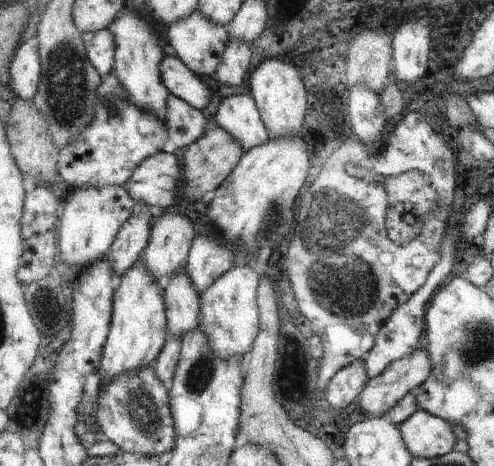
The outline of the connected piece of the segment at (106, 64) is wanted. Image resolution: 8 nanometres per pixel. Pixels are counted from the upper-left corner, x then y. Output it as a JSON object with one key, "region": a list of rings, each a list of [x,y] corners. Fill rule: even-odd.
{"region":[[[110,30],[83,32],[87,44],[88,57],[95,64],[101,77],[106,77],[115,71],[116,39]]]}

